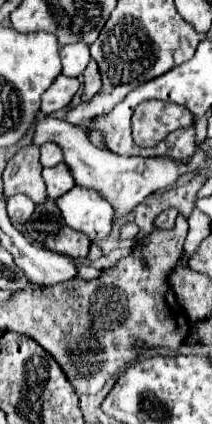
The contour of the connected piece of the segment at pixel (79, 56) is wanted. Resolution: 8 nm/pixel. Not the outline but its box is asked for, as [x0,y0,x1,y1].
[60,44,90,76]

